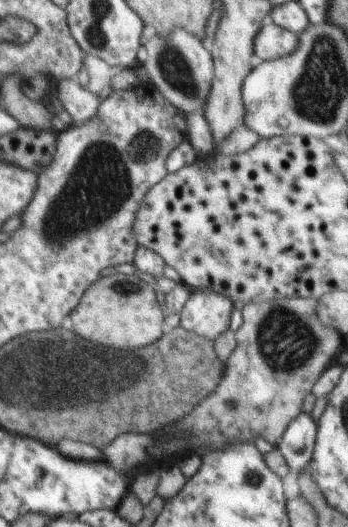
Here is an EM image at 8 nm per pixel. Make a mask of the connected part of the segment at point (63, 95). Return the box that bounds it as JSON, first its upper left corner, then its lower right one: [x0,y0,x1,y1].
[58,79,105,126]

